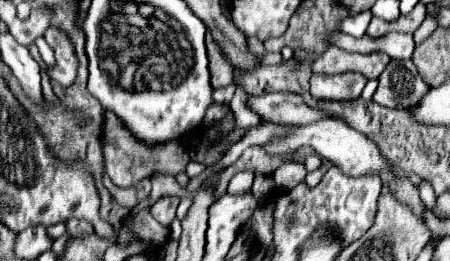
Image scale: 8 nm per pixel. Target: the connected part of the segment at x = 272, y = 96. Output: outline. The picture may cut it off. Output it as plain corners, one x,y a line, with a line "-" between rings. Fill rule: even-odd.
291,92
269,93
263,96
251,96
247,106
259,116
261,122
297,126
323,120
325,114
305,106
303,98

